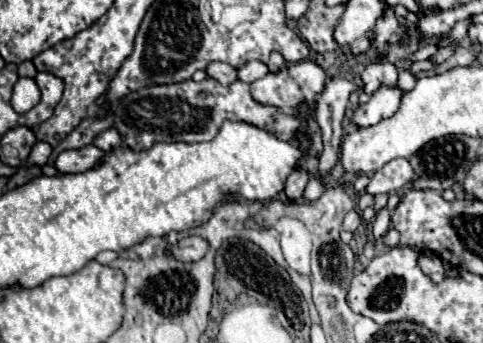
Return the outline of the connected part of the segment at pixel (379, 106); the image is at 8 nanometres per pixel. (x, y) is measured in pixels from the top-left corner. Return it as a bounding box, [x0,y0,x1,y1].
[354,86,404,126]

